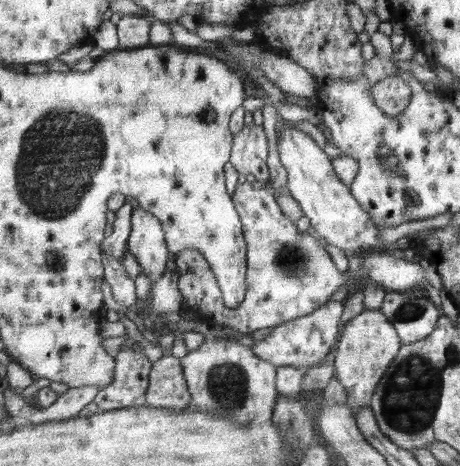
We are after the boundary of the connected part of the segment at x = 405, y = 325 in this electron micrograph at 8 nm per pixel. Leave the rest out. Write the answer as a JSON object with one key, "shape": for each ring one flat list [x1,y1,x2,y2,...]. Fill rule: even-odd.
{"shape":[[395,291,387,292,380,310,388,318,388,321,395,325,403,345,415,344,431,336,443,316,442,309,436,308,432,304,432,300,428,300,428,298,412,298,412,296,406,296,406,294,400,294,400,292]]}

